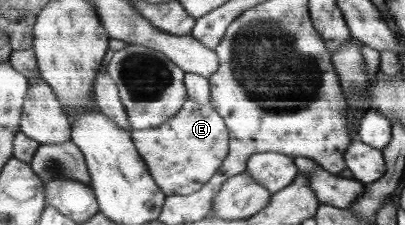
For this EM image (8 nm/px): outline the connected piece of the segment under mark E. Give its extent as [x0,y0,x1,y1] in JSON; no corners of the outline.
[131,73,230,196]

